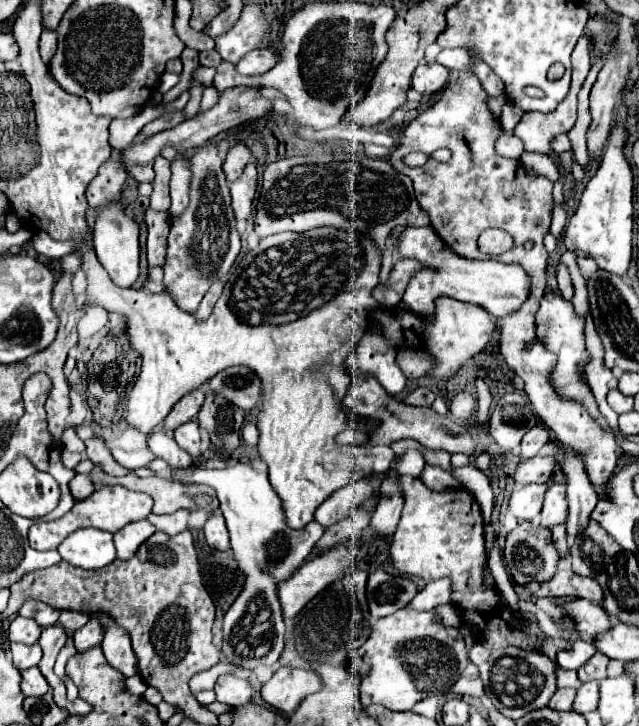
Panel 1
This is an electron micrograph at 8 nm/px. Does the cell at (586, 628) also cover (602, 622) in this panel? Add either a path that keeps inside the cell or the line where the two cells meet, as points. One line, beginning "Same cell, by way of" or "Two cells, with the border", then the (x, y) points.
Same cell, by way of (594, 624)

